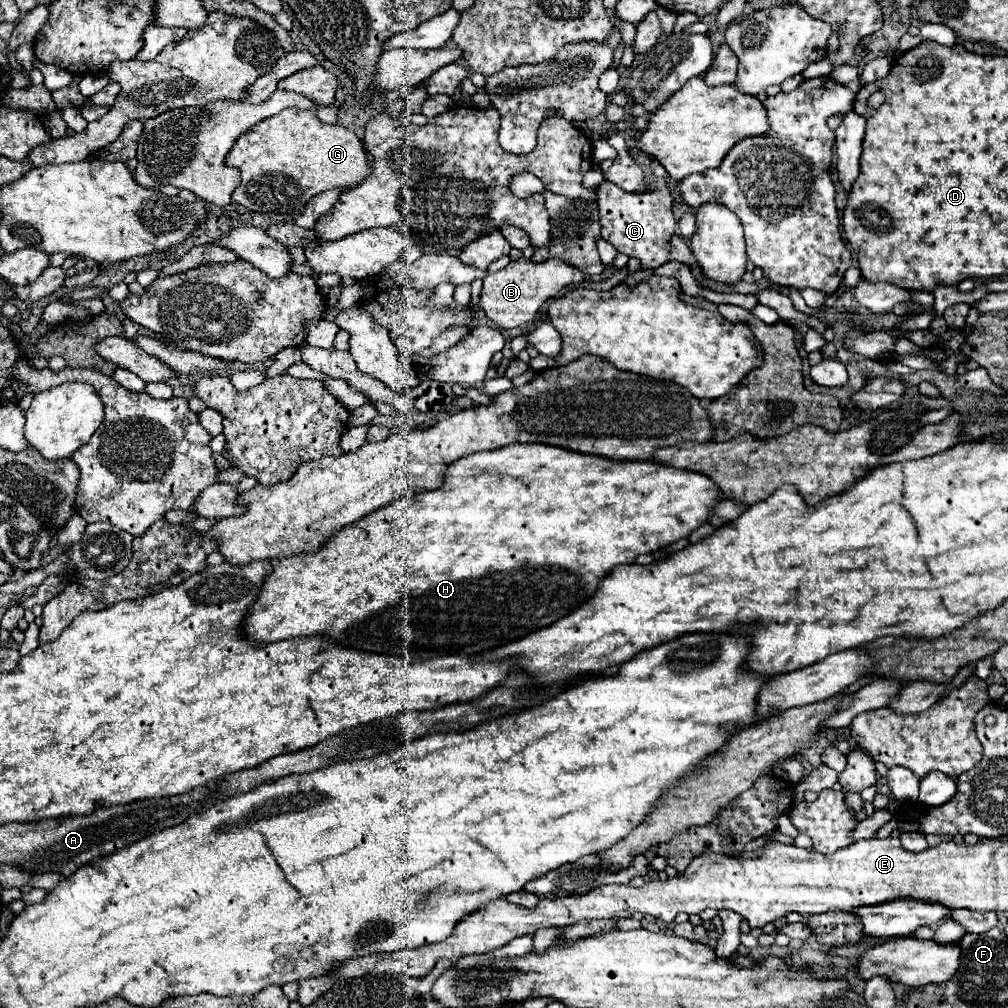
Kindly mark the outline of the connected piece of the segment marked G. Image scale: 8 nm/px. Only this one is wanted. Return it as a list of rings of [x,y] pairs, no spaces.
[[[286,108],[280,114],[258,122],[246,134],[242,134],[226,156],[226,166],[236,166],[242,174],[238,188],[232,192],[232,200],[244,208],[256,212],[300,212],[306,202],[330,188],[346,188],[360,184],[370,174],[362,140],[348,128],[330,126],[320,122],[316,112]]]

